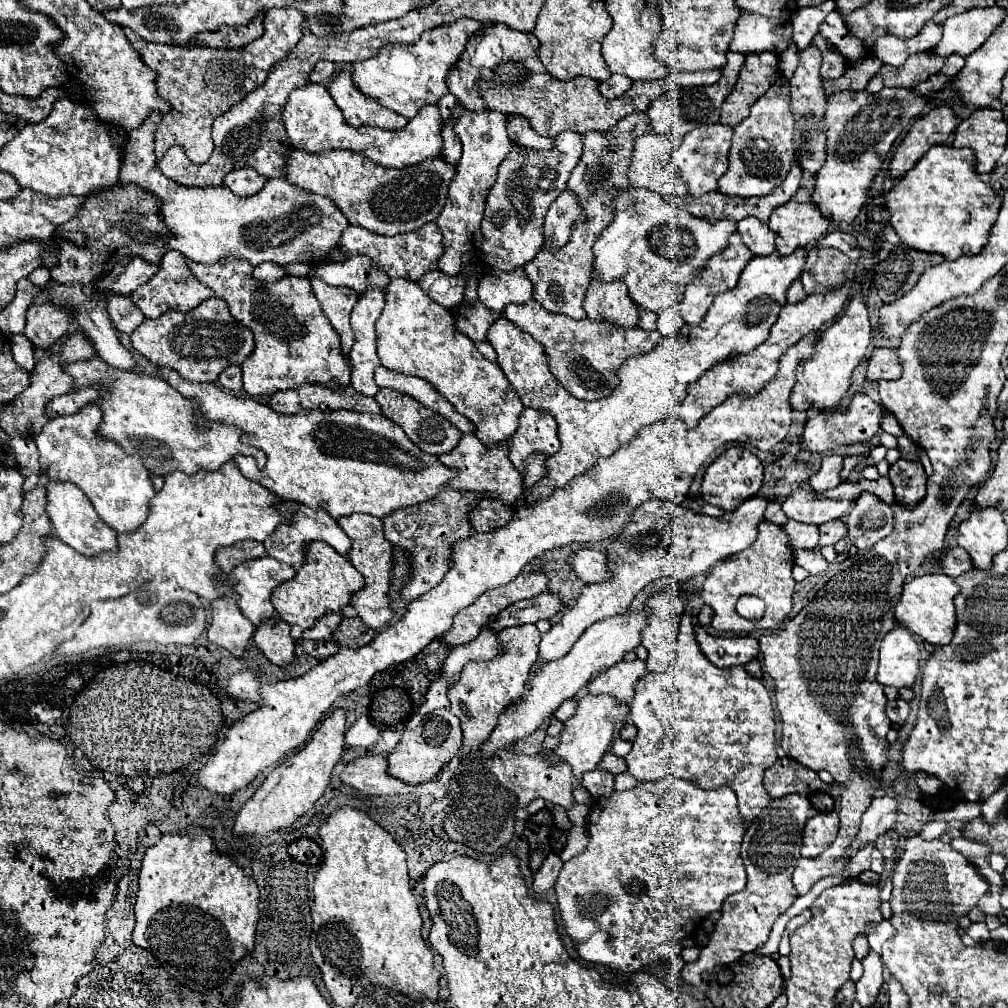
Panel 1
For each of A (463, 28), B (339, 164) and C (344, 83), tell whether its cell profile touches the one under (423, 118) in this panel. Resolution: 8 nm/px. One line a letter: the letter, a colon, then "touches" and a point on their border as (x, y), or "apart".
A: touches (420, 109)
B: touches (366, 157)
C: touches (361, 125)

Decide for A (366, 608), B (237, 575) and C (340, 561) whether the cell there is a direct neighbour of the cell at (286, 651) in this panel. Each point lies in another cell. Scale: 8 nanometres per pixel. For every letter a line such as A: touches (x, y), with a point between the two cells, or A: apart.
A: apart
B: touches (265, 618)
C: touches (282, 620)

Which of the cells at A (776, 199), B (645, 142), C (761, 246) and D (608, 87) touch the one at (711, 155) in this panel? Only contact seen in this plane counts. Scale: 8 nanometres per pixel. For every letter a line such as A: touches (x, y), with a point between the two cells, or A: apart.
A: touches (704, 193)
B: touches (674, 148)
C: apart
D: apart

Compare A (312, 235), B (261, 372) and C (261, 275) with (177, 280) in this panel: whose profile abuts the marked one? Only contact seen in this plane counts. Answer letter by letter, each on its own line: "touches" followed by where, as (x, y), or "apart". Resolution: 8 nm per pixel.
A: touches (179, 251)
B: touches (199, 278)
C: apart

